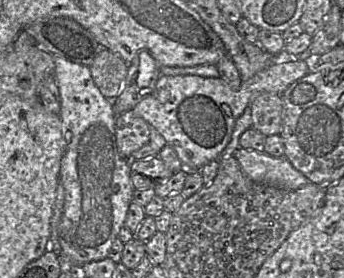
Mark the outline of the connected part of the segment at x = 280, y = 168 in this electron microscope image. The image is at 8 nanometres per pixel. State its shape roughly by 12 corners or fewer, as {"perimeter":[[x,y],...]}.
{"perimeter":[[238,148],[233,156],[254,182],[286,190],[312,183],[285,157]]}

